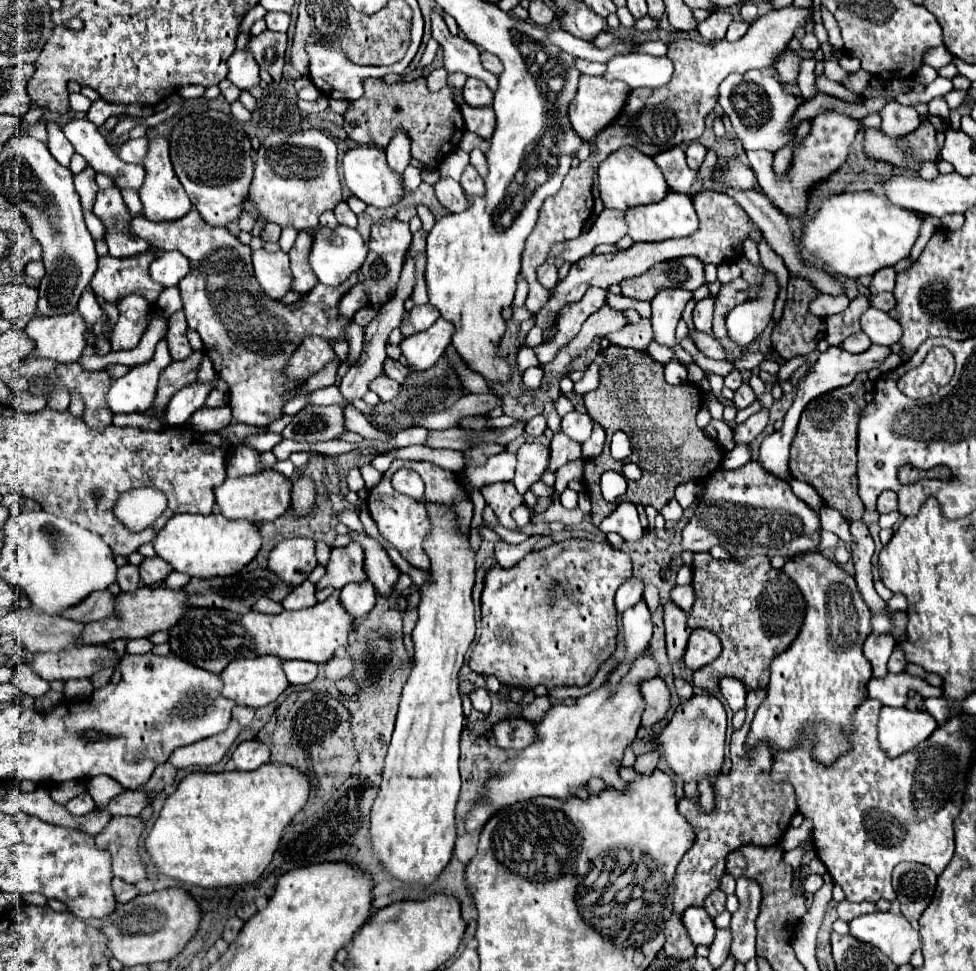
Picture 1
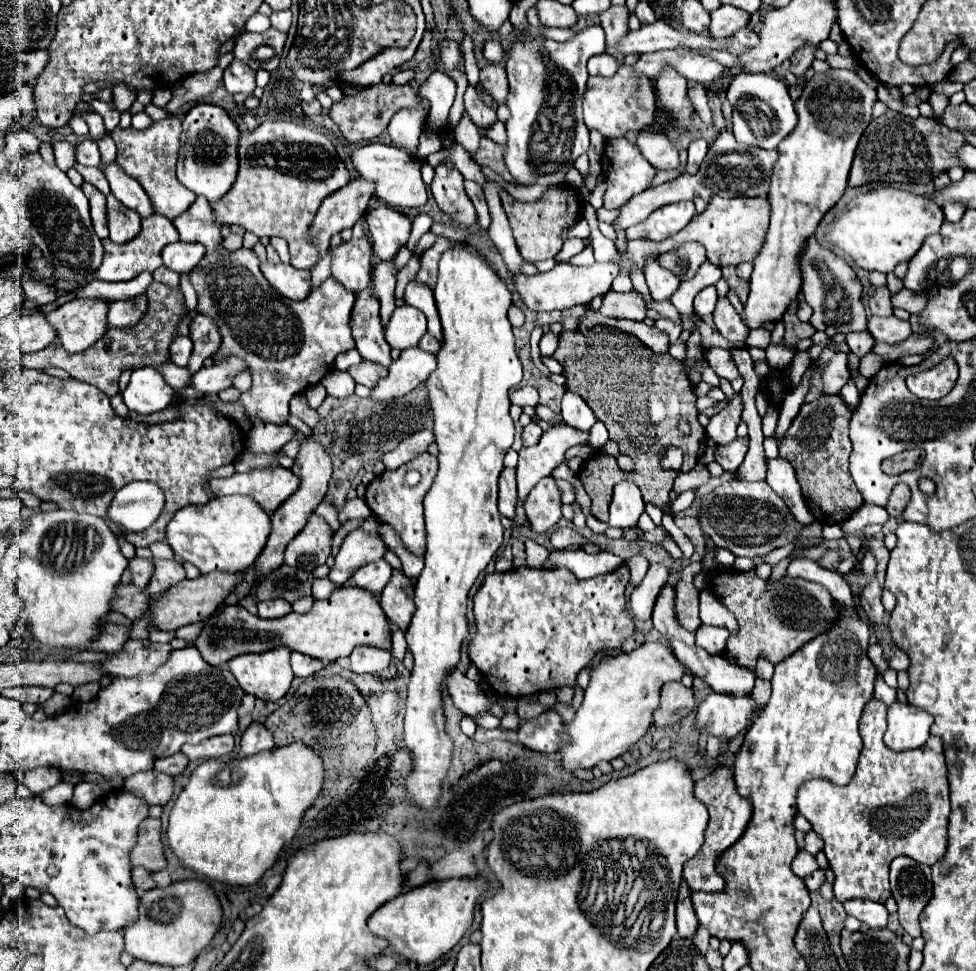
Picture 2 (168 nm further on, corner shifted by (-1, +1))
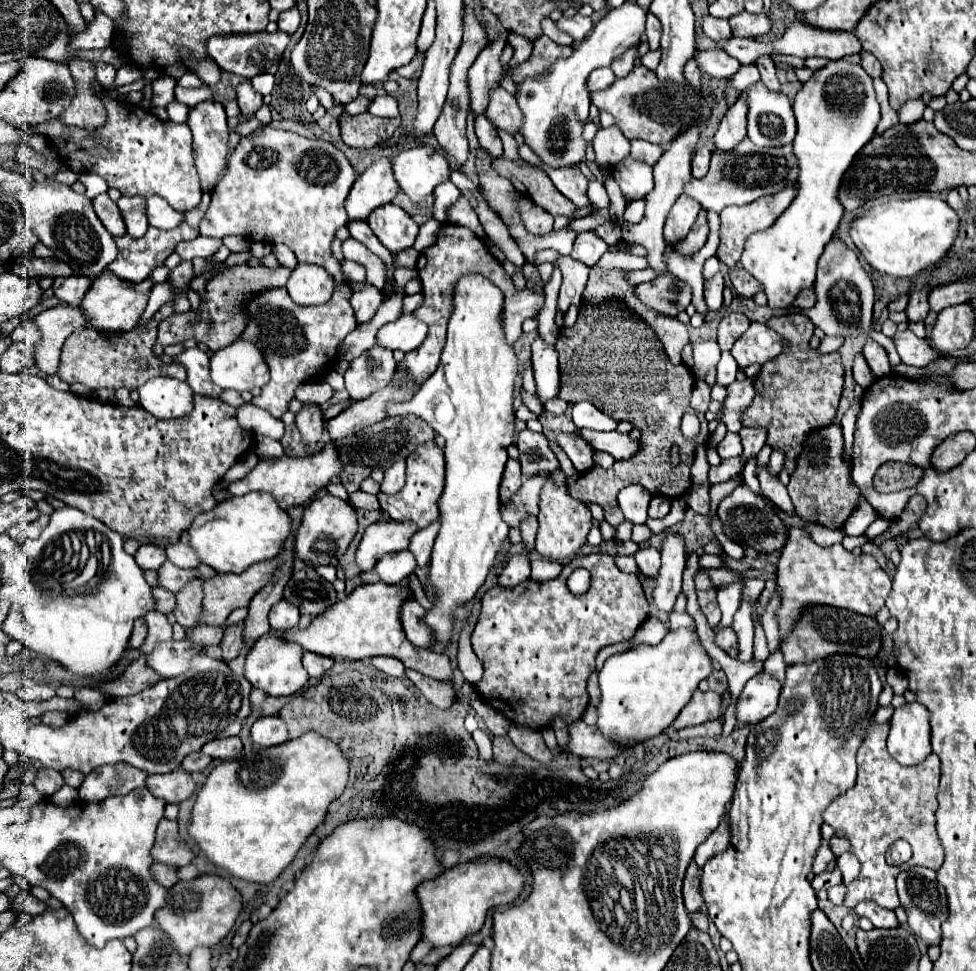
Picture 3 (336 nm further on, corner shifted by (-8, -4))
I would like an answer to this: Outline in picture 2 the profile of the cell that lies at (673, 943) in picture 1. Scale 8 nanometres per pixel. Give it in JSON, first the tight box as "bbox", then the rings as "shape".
{"bbox":[677,884,697,938],"shape":[[[681,884],[679,898],[677,898],[677,934],[679,938],[693,938],[697,932],[697,916],[691,906],[691,892]]]}

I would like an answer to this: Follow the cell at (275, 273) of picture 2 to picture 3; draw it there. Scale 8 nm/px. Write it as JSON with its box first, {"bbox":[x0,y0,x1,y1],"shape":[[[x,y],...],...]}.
{"bbox":[286,263,334,305],"shape":[[[298,263],[292,271],[286,289],[298,305],[322,305],[334,293],[334,281],[322,265]]]}

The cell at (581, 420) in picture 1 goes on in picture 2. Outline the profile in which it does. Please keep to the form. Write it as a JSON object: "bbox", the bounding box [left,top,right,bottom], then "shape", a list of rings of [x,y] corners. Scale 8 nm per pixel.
{"bbox":[561,392,597,430],"shape":[[[565,392],[563,396],[563,404],[561,404],[561,416],[563,416],[563,422],[571,428],[577,428],[577,430],[591,430],[591,426],[597,422],[591,408],[585,404],[585,400],[579,396],[579,394],[573,394],[573,392]]]}

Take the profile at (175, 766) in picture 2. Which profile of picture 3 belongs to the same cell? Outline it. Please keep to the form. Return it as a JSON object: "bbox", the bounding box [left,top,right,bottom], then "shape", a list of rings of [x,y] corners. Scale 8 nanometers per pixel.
{"bbox":[182,753,212,773],"shape":[[[190,753],[188,757],[184,757],[182,761],[182,769],[186,769],[188,773],[194,773],[194,771],[204,771],[208,765],[212,763],[212,757],[206,757],[204,753]]]}

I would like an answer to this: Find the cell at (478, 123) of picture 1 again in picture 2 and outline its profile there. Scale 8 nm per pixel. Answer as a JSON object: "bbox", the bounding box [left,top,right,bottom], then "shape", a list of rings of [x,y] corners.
{"bbox":[481,120,505,144],"shape":[[[497,120],[495,124],[483,128],[481,134],[487,136],[487,138],[491,138],[491,140],[497,142],[497,144],[505,144],[505,126],[503,126],[503,122],[499,122],[499,120]]]}

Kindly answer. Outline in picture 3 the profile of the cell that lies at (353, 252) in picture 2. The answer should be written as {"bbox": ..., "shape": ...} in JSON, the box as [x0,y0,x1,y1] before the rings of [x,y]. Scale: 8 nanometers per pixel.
{"bbox":[352,285,382,323],"shape":[[[366,285],[362,291],[352,293],[352,307],[358,323],[368,323],[382,303],[382,293],[374,285]]]}

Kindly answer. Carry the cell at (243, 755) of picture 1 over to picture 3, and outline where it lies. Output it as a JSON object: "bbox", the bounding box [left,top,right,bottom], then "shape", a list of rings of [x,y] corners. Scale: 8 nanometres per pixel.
{"bbox":[252,715,288,747],"shape":[[[270,715],[270,717],[260,717],[254,725],[252,725],[252,741],[258,747],[272,747],[272,745],[280,745],[288,739],[288,729],[284,725],[284,721],[278,715]]]}

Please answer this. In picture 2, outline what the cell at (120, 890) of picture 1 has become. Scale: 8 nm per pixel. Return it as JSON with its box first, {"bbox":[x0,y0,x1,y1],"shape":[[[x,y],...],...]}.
{"bbox":[133,868,155,894],"shape":[[[133,868],[133,886],[141,894],[145,890],[151,890],[155,884],[151,880],[151,872],[145,872],[145,868]]]}

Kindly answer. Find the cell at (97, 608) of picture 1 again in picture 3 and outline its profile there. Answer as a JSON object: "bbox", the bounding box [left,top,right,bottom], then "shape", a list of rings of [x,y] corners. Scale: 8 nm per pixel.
{"bbox":[154,587,176,615],"shape":[[[154,587],[154,597],[156,597],[156,611],[168,615],[176,609],[176,595],[164,587]]]}

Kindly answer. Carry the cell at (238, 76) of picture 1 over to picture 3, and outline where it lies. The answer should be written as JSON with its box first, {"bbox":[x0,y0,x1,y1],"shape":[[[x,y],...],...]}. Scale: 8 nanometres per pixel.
{"bbox":[238,81,262,119],"shape":[[[250,81],[238,85],[238,107],[240,107],[240,115],[244,119],[250,119],[254,117],[254,113],[262,107],[262,95],[256,93],[250,85]]]}

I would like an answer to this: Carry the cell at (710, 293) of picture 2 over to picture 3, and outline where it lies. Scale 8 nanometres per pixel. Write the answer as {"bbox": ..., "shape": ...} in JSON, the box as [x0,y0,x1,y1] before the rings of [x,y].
{"bbox":[704,271,724,311],"shape":[[[720,271],[712,279],[704,281],[704,299],[712,311],[722,307],[722,289],[724,289],[724,279]]]}

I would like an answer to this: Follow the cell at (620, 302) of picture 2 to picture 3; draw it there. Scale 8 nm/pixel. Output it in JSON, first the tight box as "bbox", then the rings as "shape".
{"bbox":[636,273,692,317],"shape":[[[664,273],[664,275],[656,277],[654,281],[640,283],[636,287],[636,293],[644,305],[648,305],[664,315],[672,315],[672,317],[682,313],[692,301],[690,285],[680,281],[672,273]]]}

